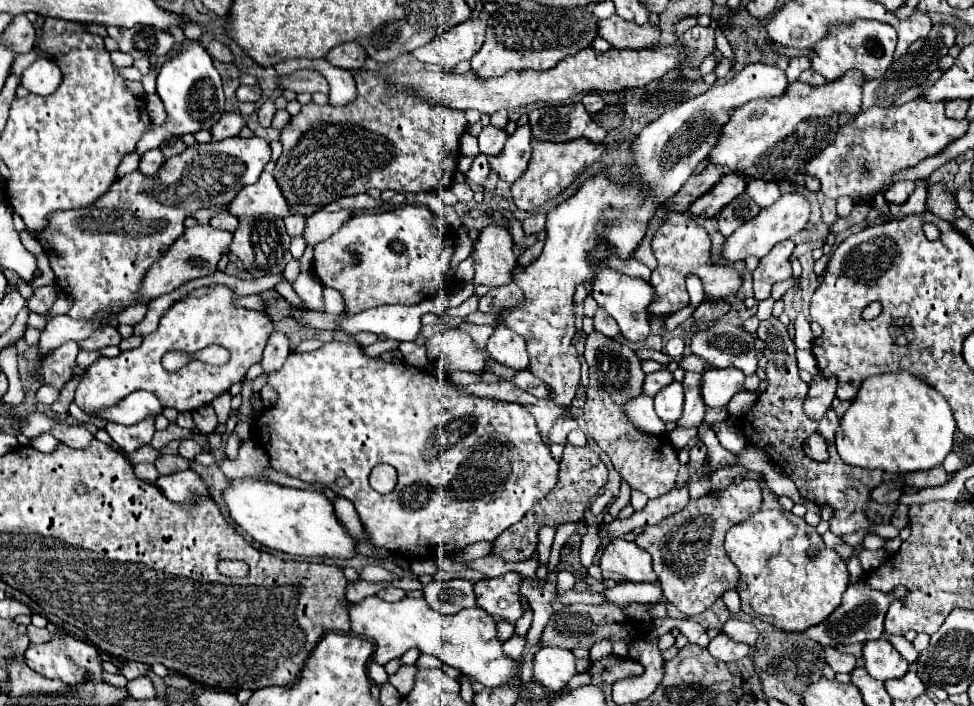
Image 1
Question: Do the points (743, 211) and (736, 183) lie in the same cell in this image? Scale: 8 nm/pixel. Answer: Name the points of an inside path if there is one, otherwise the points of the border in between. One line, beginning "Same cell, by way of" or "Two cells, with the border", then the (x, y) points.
Two cells, with the border (717, 217), (717, 215), (722, 211), (722, 208), (724, 208), (724, 206), (727, 206), (730, 202), (732, 202), (732, 200), (742, 197)

